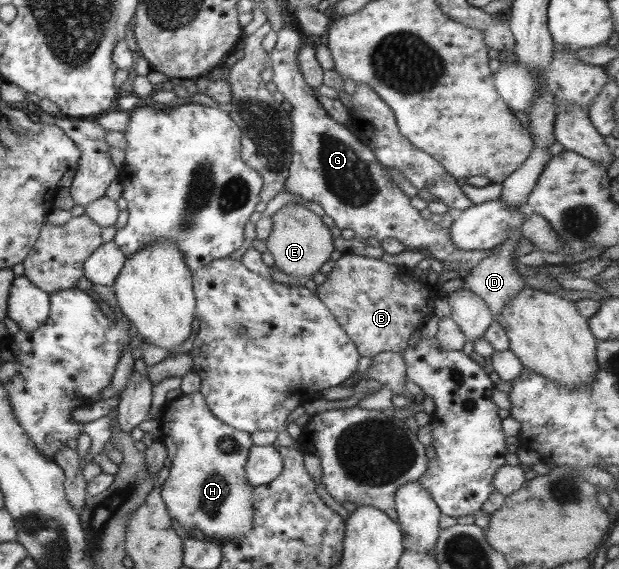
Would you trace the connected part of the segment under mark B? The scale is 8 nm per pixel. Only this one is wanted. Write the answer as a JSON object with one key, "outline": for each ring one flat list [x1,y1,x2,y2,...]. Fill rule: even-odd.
{"outline":[[342,254,334,261,331,271,325,274,325,281,316,286,315,296,333,314,335,321,355,344,357,353,361,357,370,358,379,351,401,354,407,348,407,339,411,337,411,333,432,315,434,301,440,297,434,286,417,280,411,269,385,263,382,259,353,254]]}

